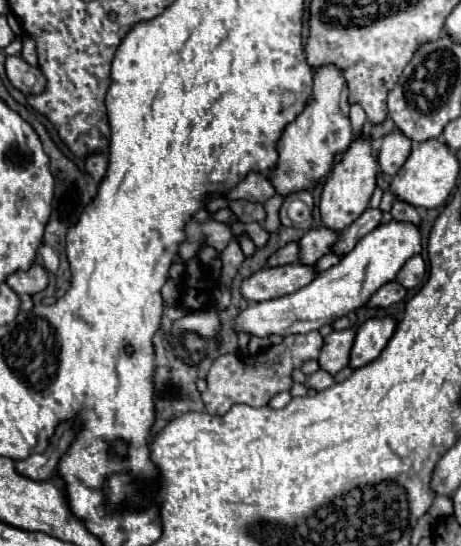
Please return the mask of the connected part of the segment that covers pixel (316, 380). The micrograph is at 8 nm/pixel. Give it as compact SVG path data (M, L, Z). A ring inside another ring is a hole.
M318 370L318 372L314 372L314 374L310 374L310 376L306 378L306 388L312 388L312 390L326 390L326 388L330 388L332 384L334 384L332 374L328 374L328 372L324 372L324 370Z

